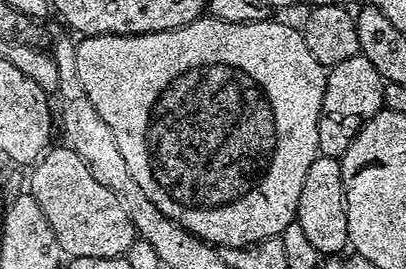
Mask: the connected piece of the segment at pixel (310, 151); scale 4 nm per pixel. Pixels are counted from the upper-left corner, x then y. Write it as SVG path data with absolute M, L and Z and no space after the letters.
M201 16L182 28L163 30L162 32L150 32L149 34L90 34L81 37L76 42L76 59L78 60L78 76L82 79L82 88L86 88L86 96L90 96L90 104L94 104L94 108L98 108L98 116L102 116L102 120L106 120L106 124L110 124L110 132L114 132L114 140L118 140L118 149L122 152L122 157L126 159L126 164L130 168L130 173L134 175L134 180L142 188L142 192L146 192L149 200L171 222L175 222L181 230L188 230L197 238L203 238L205 242L217 248L252 248L268 237L279 235L293 222L298 208L298 196L302 196L302 184L306 181L306 172L310 168L310 164L314 164L314 160L320 154L318 148L318 124L320 123L320 109L322 108L322 100L326 92L326 80L328 79L328 70L322 64L318 64L318 60L314 60L310 48L306 48L303 33L297 27L295 30L294 27L287 26L284 22L275 22L275 20L255 22L254 24L230 24L211 16Z

